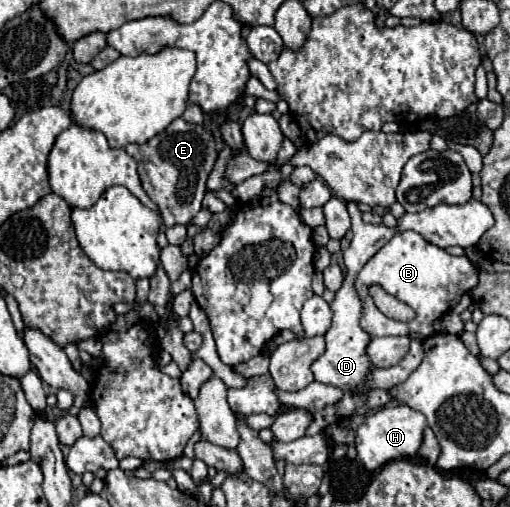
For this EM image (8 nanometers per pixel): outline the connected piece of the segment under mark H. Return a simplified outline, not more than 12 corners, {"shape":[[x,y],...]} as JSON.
{"shape":[[384,408],[356,430],[368,472],[418,454],[426,418]]}

